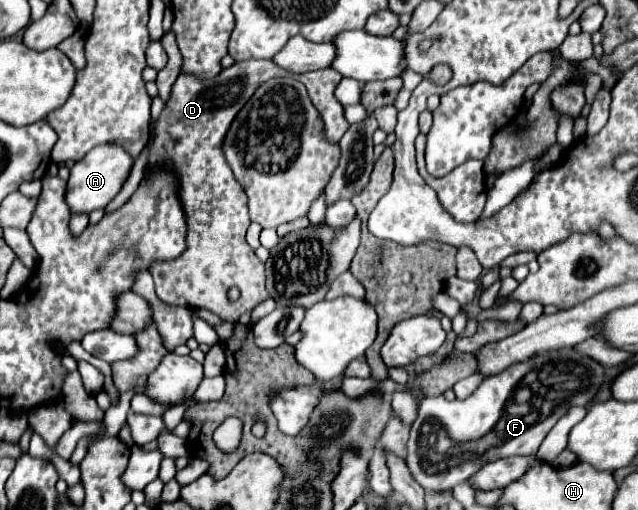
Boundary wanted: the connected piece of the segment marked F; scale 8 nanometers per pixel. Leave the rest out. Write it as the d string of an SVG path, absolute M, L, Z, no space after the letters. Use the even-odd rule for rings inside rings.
M556 349L530 357L524 363L514 363L502 373L488 377L480 383L480 387L464 401L454 399L446 401L440 397L428 397L418 407L418 417L412 423L406 465L426 491L446 491L458 483L466 483L472 473L478 473L488 461L498 461L502 457L512 455L536 455L540 443L550 433L560 417L568 413L570 407L580 405L586 407L594 401L596 393L604 383L604 365L594 361L588 355L578 353L576 349Z

